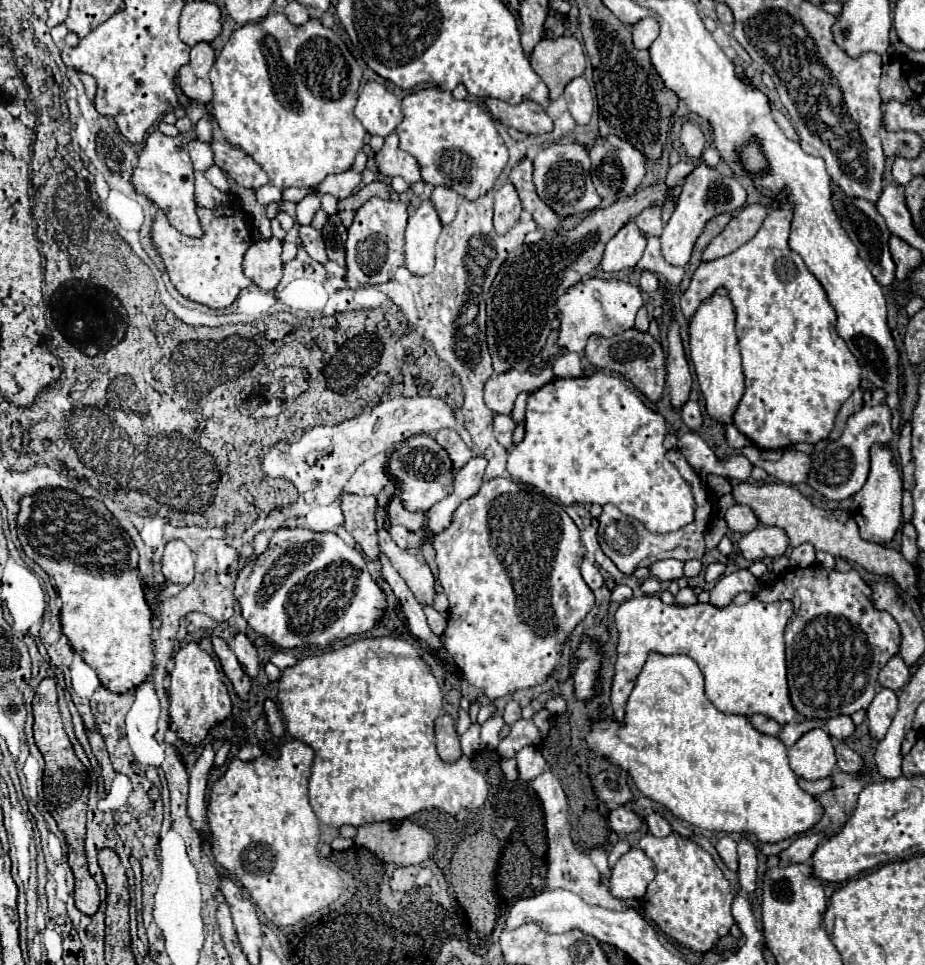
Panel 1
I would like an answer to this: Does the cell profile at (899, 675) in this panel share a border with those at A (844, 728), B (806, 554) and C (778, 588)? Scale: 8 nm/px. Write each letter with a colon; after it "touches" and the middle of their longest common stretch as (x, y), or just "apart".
A: apart
B: apart
C: touches (883, 666)

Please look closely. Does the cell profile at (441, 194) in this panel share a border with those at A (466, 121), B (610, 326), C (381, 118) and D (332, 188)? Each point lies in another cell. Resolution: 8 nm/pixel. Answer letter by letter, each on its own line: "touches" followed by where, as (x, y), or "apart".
A: touches (451, 187)
B: apart
C: apart
D: apart

